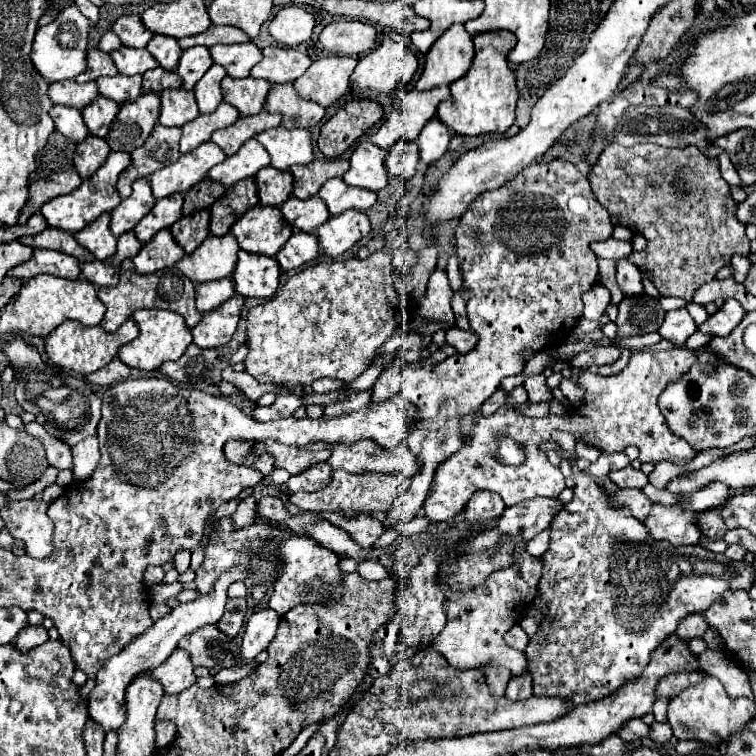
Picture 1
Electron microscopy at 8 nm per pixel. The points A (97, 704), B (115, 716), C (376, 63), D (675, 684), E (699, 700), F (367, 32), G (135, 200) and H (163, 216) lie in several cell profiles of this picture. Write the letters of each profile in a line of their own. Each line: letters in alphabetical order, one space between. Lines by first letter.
A B
C
D
E
F
G
H

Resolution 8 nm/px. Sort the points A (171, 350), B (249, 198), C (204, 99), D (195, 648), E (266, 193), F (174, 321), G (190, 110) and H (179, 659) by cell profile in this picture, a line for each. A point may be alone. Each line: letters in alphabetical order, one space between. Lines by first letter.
A F
B
C
D
E
G
H

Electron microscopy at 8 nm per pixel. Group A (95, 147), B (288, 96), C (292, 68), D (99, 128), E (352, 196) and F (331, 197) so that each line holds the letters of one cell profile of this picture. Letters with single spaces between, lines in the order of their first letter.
A
B
C
D
E F

